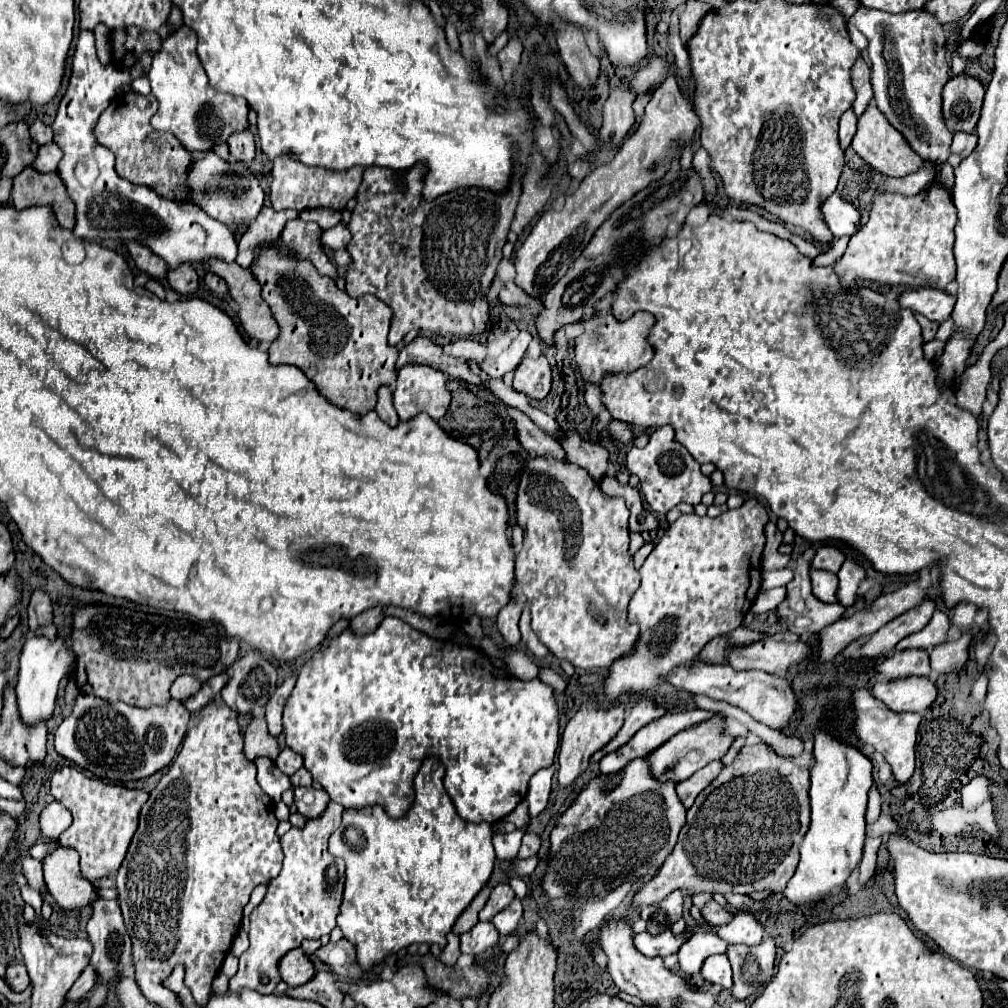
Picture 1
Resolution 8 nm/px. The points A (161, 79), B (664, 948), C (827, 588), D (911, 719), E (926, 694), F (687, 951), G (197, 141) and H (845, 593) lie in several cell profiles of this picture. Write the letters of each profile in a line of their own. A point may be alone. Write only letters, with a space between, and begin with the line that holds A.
A G
B
C
D
E
F
H

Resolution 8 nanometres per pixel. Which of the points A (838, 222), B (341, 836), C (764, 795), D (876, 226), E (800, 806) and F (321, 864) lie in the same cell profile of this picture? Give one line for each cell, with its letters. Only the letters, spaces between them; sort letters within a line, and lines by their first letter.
A
B
C E
D
F

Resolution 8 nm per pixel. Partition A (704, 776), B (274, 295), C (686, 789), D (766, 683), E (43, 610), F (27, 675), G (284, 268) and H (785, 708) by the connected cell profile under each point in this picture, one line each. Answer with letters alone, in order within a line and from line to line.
A C
B G
D H
E
F

